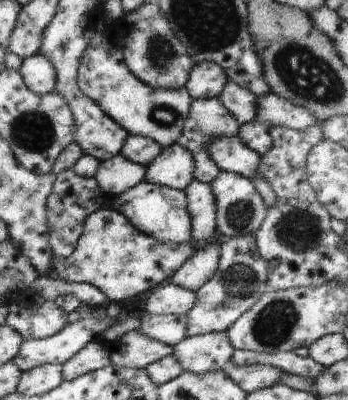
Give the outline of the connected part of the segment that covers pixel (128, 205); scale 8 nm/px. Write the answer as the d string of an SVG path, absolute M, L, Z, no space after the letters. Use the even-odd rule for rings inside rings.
M142 181L110 200L110 208L128 219L128 222L144 234L161 243L191 242L190 219L188 218L186 197L182 191Z

